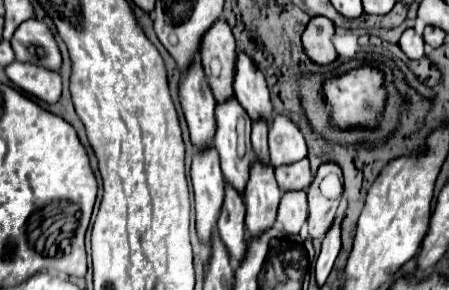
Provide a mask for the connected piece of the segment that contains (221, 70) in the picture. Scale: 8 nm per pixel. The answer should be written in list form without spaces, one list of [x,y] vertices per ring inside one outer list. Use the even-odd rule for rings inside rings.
[[[216,21],[202,41],[202,67],[208,85],[218,103],[224,103],[234,95],[234,75],[236,75],[236,43],[228,23]]]

